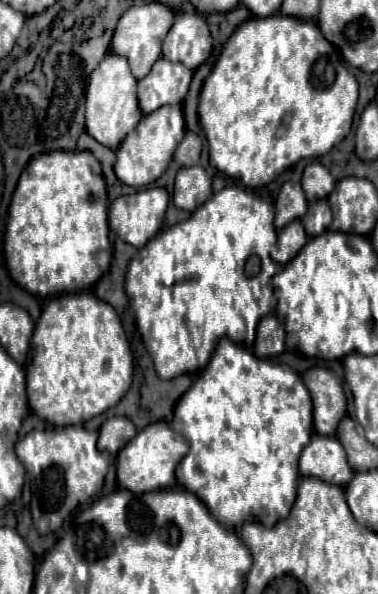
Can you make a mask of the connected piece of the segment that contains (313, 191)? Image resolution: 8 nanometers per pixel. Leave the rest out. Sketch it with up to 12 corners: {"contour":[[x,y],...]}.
{"contour":[[306,165],[308,201],[326,199],[336,181],[324,165]]}

